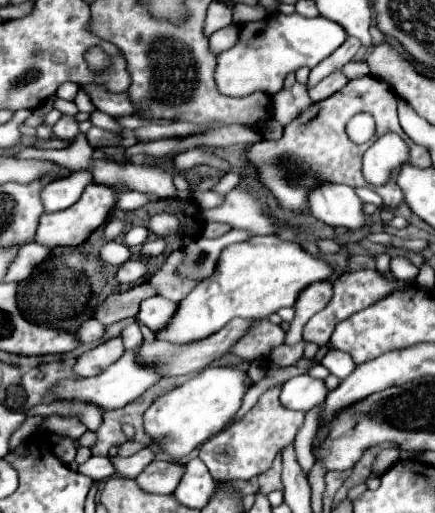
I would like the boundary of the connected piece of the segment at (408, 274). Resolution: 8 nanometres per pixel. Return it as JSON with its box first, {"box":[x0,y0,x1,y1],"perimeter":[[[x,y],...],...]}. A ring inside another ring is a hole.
{"box":[391,257,419,279],"perimeter":[[[395,257],[391,259],[391,275],[395,279],[415,279],[419,273],[419,269],[415,265],[411,265],[405,257]]]}

